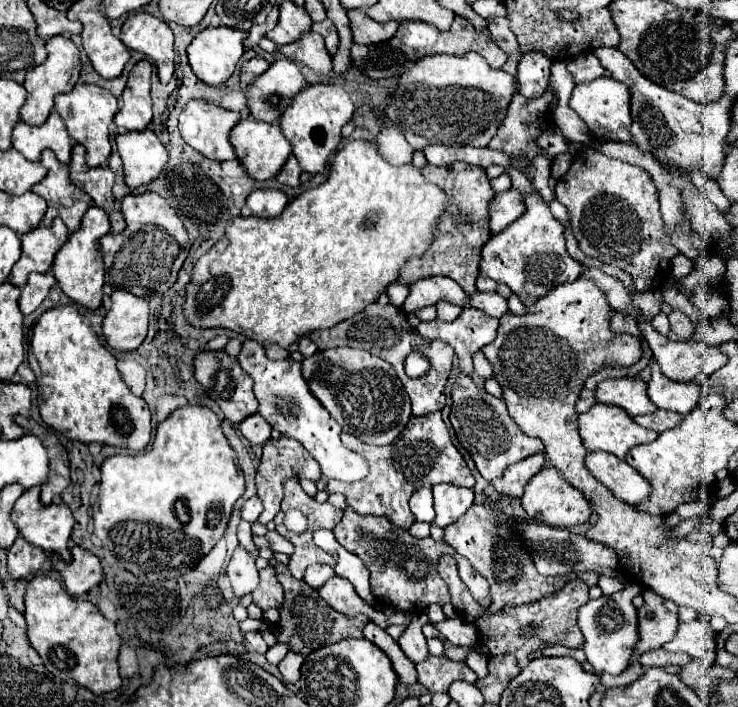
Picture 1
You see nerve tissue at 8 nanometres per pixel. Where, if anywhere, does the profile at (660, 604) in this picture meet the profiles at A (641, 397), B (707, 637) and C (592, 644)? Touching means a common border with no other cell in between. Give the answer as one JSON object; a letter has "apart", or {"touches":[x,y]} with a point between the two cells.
{"A":"apart","B":{"touches":[672,637]},"C":{"touches":[637,635]}}

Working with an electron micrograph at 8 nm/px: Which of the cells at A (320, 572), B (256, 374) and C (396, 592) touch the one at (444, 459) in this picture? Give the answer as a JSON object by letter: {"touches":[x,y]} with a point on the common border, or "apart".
{"A":"apart","B":{"touches":[358,454]},"C":{"touches":[377,515]}}

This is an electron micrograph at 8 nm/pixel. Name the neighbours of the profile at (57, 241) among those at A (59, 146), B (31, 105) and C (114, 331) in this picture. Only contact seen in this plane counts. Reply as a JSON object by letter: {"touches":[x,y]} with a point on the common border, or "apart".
{"A":"apart","B":"apart","C":"apart"}

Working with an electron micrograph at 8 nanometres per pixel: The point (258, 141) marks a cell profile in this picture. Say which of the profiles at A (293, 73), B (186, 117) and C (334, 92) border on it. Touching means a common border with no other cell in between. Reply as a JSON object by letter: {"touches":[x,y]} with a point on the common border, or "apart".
{"A":{"touches":[261,120]},"B":{"touches":[229,138]},"C":{"touches":[285,137]}}

